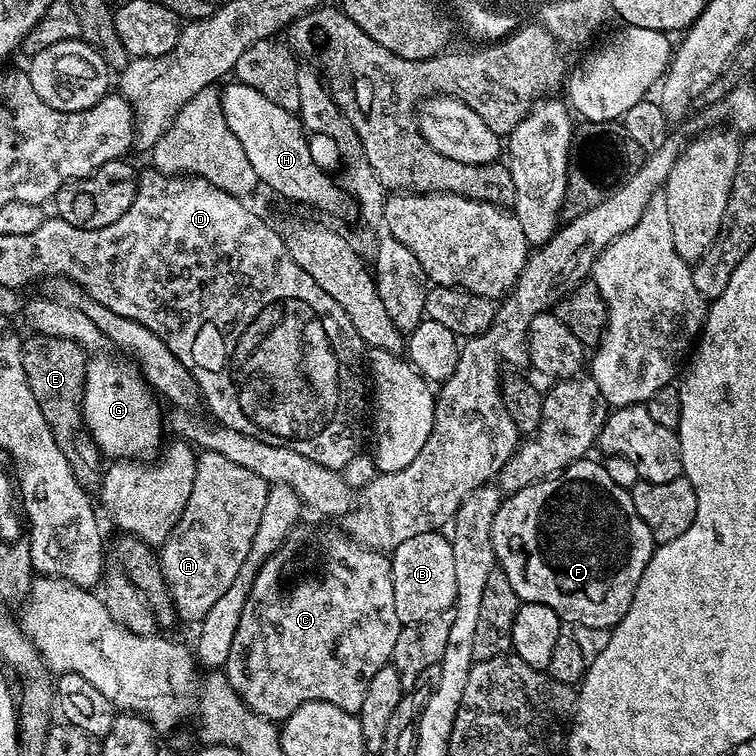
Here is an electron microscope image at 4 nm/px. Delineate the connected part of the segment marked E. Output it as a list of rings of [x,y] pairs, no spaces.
[[[32,334],[29,340],[27,337],[27,339],[23,341],[20,353],[22,354],[22,370],[26,374],[26,382],[30,386],[30,394],[34,394],[34,402],[38,402],[38,410],[42,410],[42,418],[46,418],[46,422],[54,434],[54,442],[58,442],[58,450],[62,450],[62,454],[66,454],[66,462],[70,462],[70,470],[74,470],[74,478],[78,478],[78,482],[83,488],[89,490],[99,489],[100,484],[104,480],[104,469],[106,464],[102,459],[100,447],[92,441],[92,436],[84,426],[84,410],[82,407],[84,402],[84,378],[86,376],[86,370],[88,369],[89,357],[85,355],[83,351],[78,350],[78,346],[73,340],[67,340],[61,336],[41,336],[39,334]]]

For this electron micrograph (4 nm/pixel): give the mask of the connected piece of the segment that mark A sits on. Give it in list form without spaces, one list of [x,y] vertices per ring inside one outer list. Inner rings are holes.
[[[201,451],[197,455],[194,490],[190,490],[190,498],[186,498],[186,510],[182,510],[182,518],[178,518],[174,530],[158,552],[162,574],[166,578],[177,617],[181,621],[201,621],[210,606],[230,588],[234,576],[238,574],[250,551],[254,534],[257,533],[269,487],[267,482],[258,478],[258,474],[254,474],[254,470],[246,470],[246,466],[238,466],[238,462],[222,458],[222,454]]]

